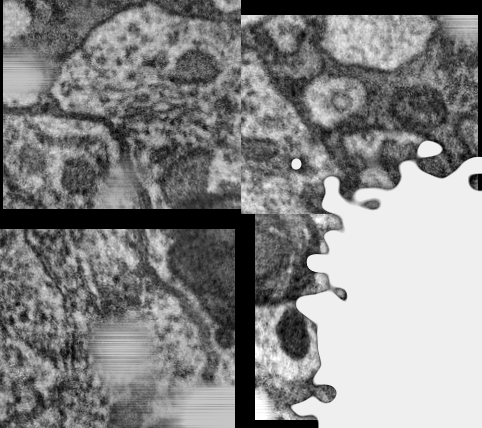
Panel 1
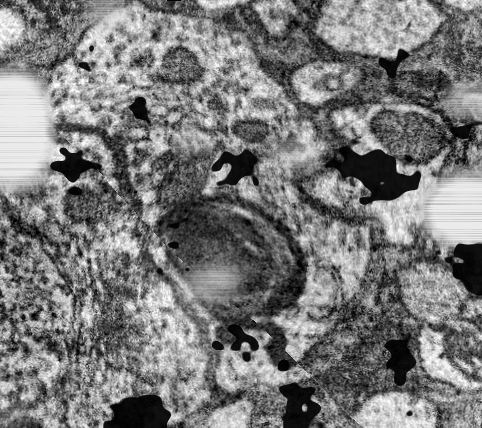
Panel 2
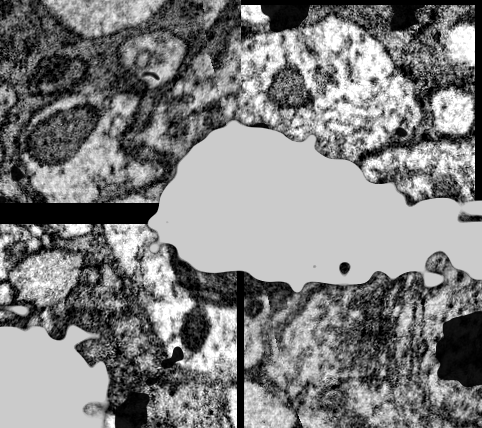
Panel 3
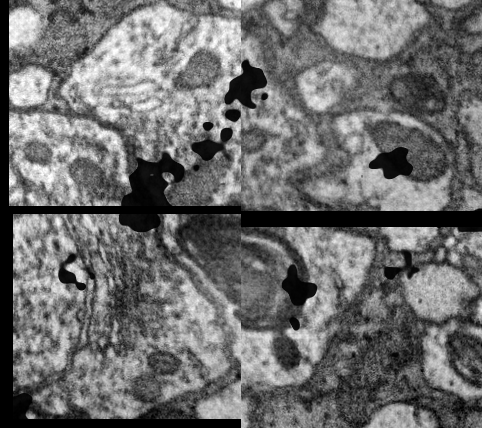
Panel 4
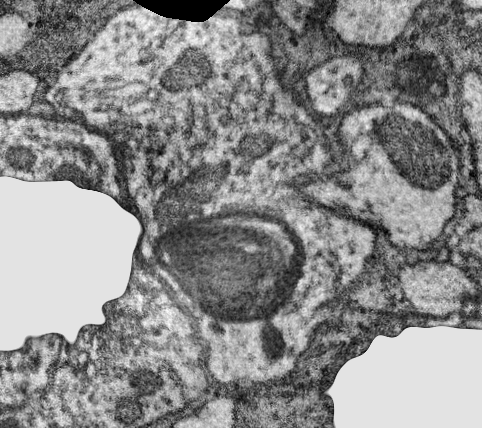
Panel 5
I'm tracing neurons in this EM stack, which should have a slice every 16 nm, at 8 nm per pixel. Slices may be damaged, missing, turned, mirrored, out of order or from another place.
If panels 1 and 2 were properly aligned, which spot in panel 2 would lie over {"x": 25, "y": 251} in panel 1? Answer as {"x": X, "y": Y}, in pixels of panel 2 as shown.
{"x": 42, "y": 259}

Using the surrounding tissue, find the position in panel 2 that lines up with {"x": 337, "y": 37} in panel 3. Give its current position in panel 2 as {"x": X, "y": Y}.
{"x": 130, "y": 22}

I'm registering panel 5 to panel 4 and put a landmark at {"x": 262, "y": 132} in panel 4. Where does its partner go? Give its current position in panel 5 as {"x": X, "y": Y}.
{"x": 270, "y": 137}

